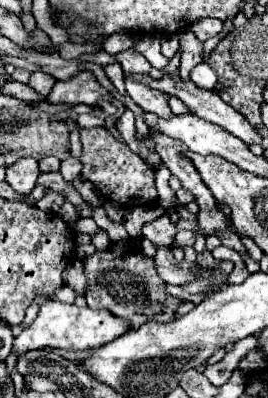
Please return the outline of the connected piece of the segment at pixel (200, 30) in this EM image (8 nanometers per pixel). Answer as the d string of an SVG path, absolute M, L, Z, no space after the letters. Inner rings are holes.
M203 18L192 24L192 32L198 40L204 42L222 31L223 22L215 18Z

